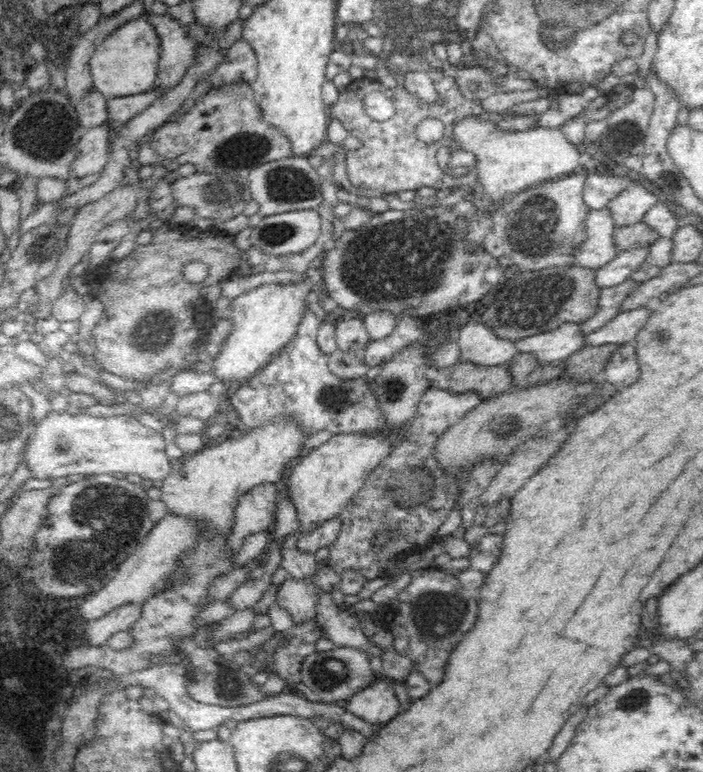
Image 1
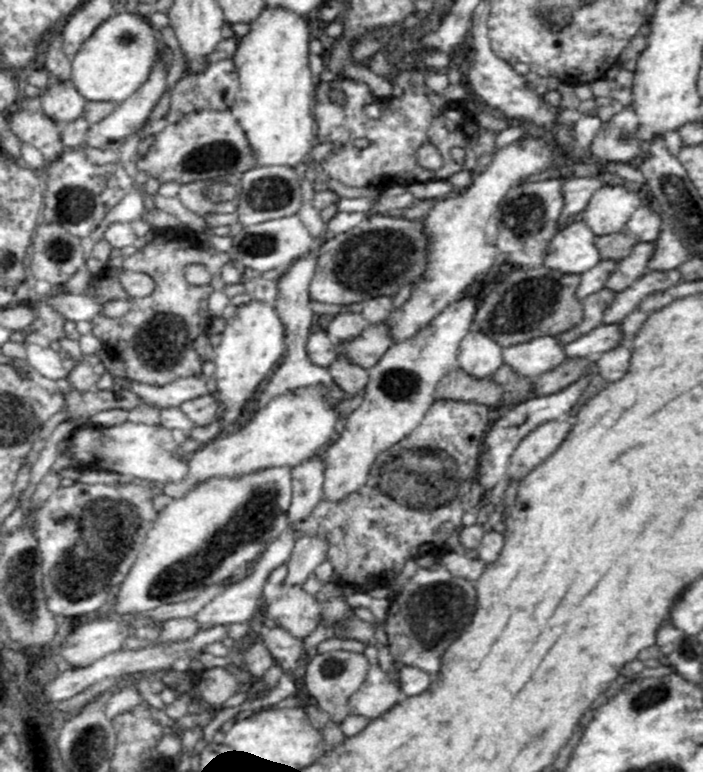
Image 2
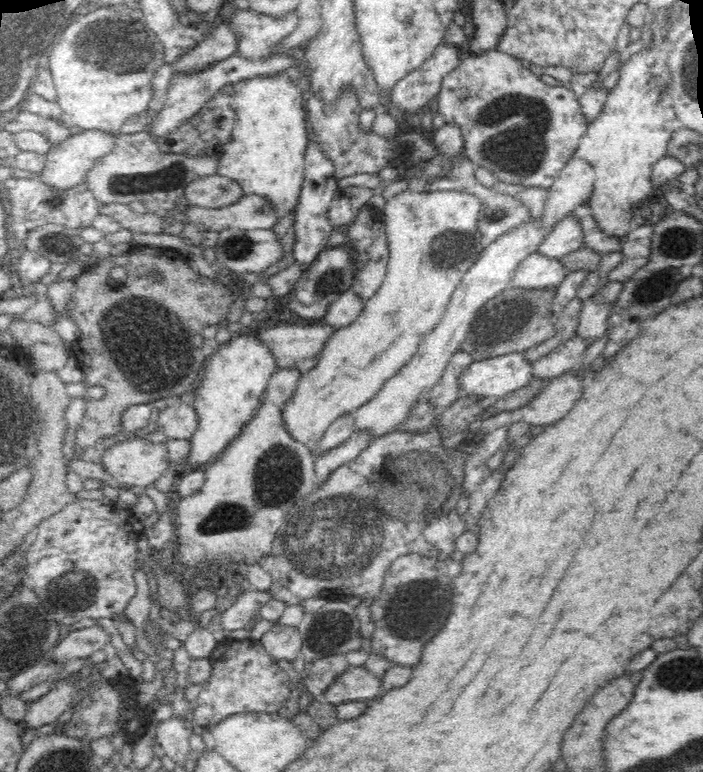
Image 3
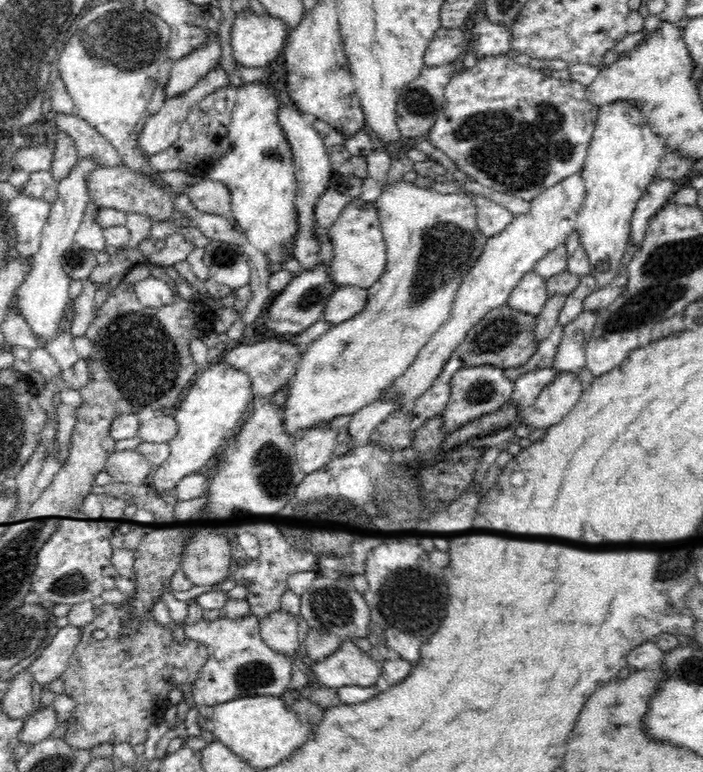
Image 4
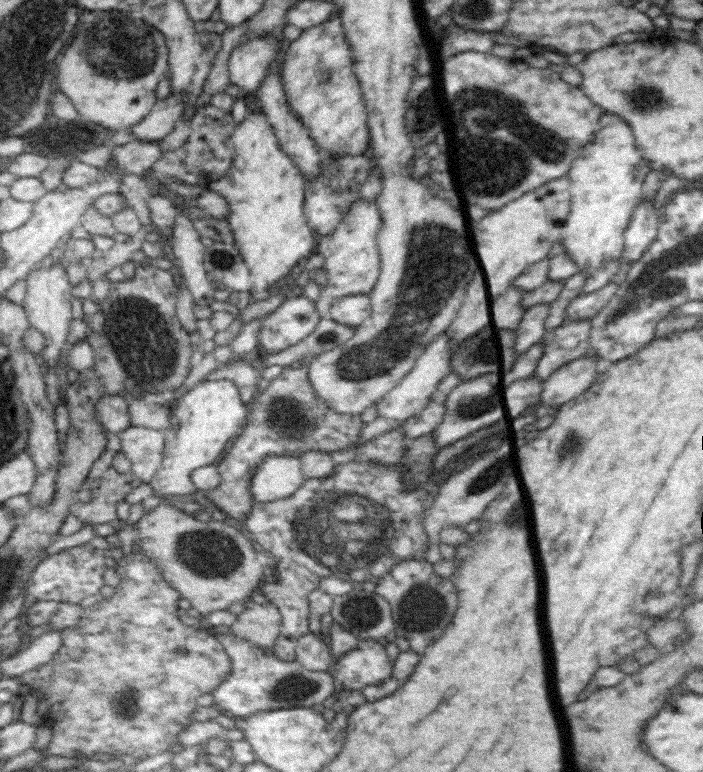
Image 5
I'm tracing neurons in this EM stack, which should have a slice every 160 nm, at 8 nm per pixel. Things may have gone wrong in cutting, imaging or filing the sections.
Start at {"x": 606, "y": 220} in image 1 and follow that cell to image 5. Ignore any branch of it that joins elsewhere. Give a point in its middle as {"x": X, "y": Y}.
{"x": 506, "y": 313}

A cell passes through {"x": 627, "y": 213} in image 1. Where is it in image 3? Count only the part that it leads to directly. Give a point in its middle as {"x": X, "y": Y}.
{"x": 565, "y": 238}

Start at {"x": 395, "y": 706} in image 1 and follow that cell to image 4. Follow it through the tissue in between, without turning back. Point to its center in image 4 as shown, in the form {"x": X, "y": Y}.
{"x": 353, "y": 666}

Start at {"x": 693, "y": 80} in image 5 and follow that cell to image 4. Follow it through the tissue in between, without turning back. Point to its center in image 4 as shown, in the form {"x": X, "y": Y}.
{"x": 657, "y": 75}

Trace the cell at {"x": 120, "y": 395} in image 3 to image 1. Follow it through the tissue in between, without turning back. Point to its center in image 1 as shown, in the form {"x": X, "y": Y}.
{"x": 152, "y": 324}

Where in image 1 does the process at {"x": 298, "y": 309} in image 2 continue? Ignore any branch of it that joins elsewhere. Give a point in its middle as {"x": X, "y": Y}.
{"x": 300, "y": 383}

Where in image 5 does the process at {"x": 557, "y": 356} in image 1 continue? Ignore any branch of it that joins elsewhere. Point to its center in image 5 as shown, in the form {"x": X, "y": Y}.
{"x": 476, "y": 403}

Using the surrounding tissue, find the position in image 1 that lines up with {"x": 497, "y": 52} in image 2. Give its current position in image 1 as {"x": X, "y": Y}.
{"x": 497, "y": 56}

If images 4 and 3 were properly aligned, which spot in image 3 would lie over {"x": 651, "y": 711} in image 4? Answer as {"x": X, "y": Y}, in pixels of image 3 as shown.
{"x": 647, "y": 711}

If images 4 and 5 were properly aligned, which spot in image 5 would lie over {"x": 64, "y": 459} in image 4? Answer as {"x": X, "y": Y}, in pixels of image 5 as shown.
{"x": 66, "y": 451}

